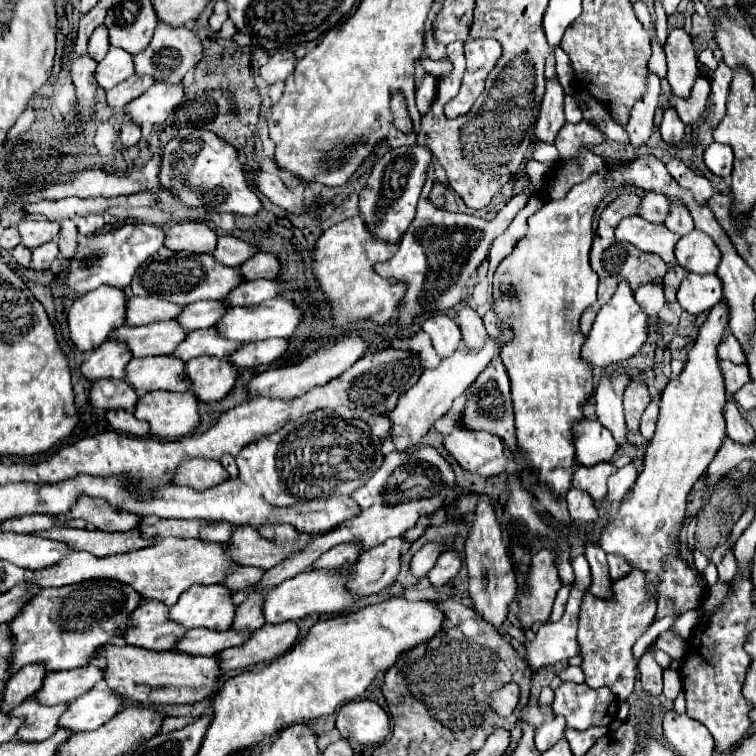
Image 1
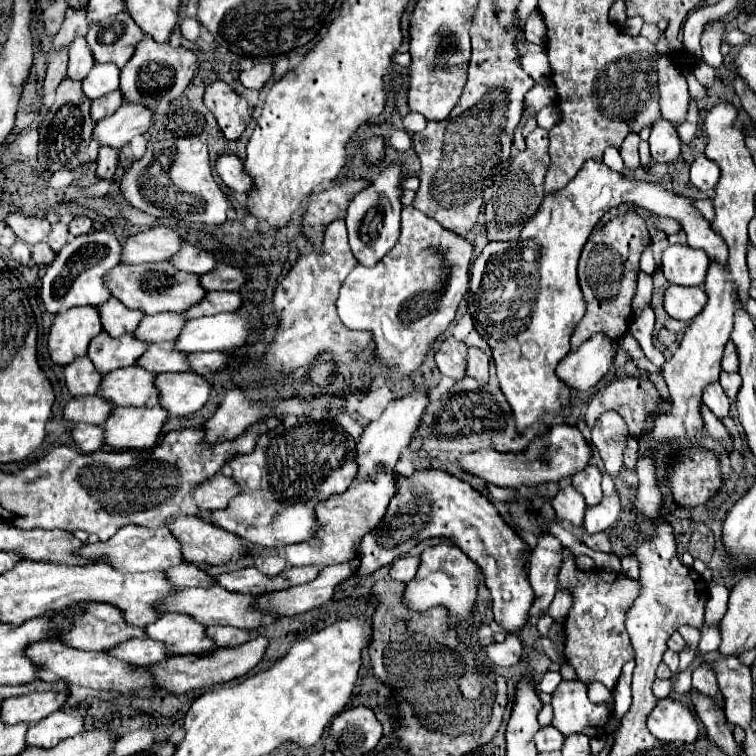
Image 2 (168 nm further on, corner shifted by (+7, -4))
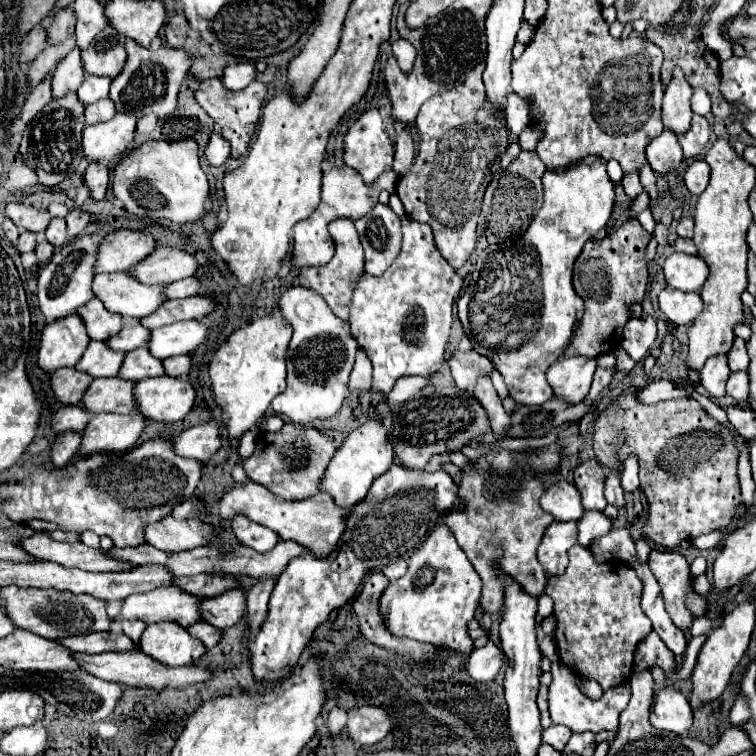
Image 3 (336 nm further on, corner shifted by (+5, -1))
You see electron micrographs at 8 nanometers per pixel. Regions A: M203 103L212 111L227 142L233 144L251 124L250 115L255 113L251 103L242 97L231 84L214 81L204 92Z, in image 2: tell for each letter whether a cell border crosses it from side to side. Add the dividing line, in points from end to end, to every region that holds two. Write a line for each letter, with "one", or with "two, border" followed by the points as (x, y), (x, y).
A: one

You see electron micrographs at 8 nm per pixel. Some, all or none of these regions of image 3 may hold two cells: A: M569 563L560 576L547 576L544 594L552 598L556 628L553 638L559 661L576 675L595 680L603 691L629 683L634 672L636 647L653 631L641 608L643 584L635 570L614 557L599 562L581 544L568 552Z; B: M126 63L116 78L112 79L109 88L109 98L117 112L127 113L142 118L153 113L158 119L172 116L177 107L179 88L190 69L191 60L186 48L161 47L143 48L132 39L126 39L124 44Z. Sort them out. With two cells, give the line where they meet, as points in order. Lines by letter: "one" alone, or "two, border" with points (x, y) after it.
A: one
B: one

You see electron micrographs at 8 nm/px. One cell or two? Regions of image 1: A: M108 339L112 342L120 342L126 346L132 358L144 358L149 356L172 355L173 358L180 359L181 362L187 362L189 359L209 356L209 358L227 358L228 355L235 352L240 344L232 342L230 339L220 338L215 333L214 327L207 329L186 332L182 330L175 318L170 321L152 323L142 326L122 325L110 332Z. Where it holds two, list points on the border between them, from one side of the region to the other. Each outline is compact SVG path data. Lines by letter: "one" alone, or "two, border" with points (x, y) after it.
A: two, border (187, 332), (179, 343), (170, 353)

